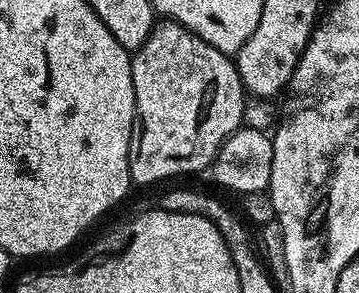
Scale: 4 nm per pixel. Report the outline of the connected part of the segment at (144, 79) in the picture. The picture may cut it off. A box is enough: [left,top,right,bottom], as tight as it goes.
[130,21,248,184]

